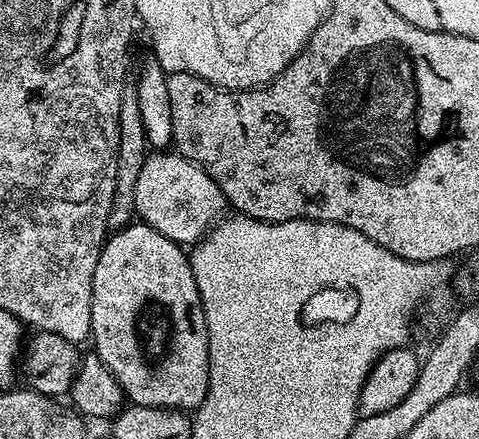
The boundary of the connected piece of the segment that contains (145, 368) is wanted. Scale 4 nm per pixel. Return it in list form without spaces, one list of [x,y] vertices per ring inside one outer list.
[[[129,223],[123,229],[115,230],[105,240],[98,255],[98,267],[94,267],[94,287],[92,288],[92,332],[91,344],[100,362],[118,379],[125,398],[133,405],[142,407],[162,407],[163,409],[183,409],[194,411],[206,399],[206,391],[210,383],[210,351],[208,350],[208,332],[206,331],[206,315],[202,311],[202,299],[198,291],[198,283],[194,283],[194,271],[189,254],[176,242],[166,239],[154,227],[143,223]]]

